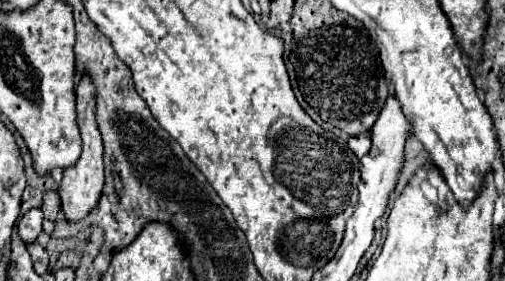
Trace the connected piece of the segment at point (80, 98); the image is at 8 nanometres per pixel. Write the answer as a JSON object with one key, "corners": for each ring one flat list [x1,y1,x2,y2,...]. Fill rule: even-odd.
{"corners":[[87,76,81,78,75,94,77,94,77,124,81,128,83,152,81,152,79,162,73,168,67,168,63,172,63,182,59,186,61,208,65,214,65,220,71,224,81,222,85,216,91,214,91,210,99,204,99,194,101,194,103,182,105,182,105,176,103,176,103,142,101,142,101,134,99,134,97,122,95,122,95,88]]}

